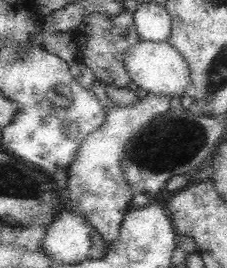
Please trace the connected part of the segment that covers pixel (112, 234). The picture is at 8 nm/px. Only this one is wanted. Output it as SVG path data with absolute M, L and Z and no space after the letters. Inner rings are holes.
M95 82L90 88L100 103L103 103L106 117L104 123L84 139L67 168L68 204L72 210L83 215L89 225L100 233L106 245L110 246L117 240L125 215L136 195L135 188L126 182L123 173L124 147L142 125L169 110L172 95L148 93L132 105L116 105L107 97L102 83Z

